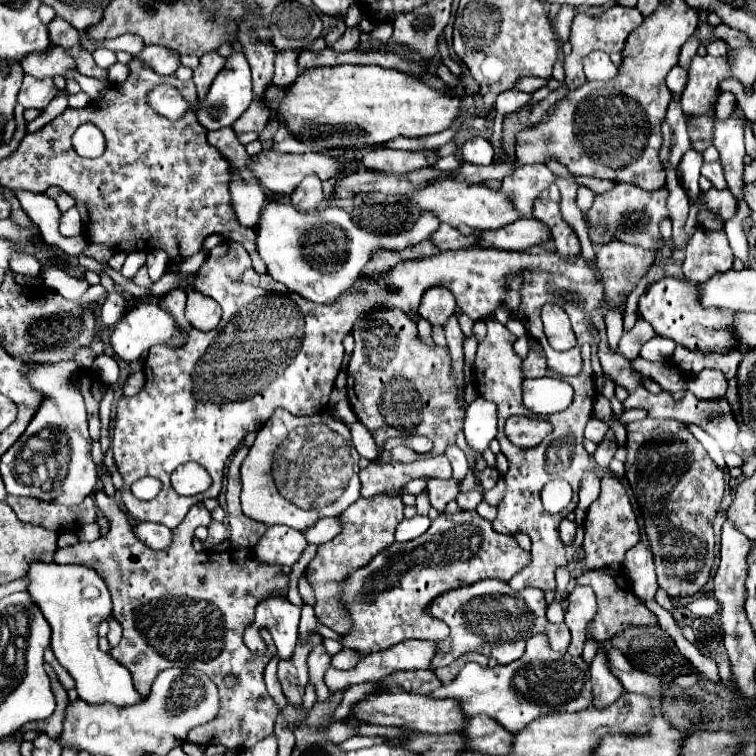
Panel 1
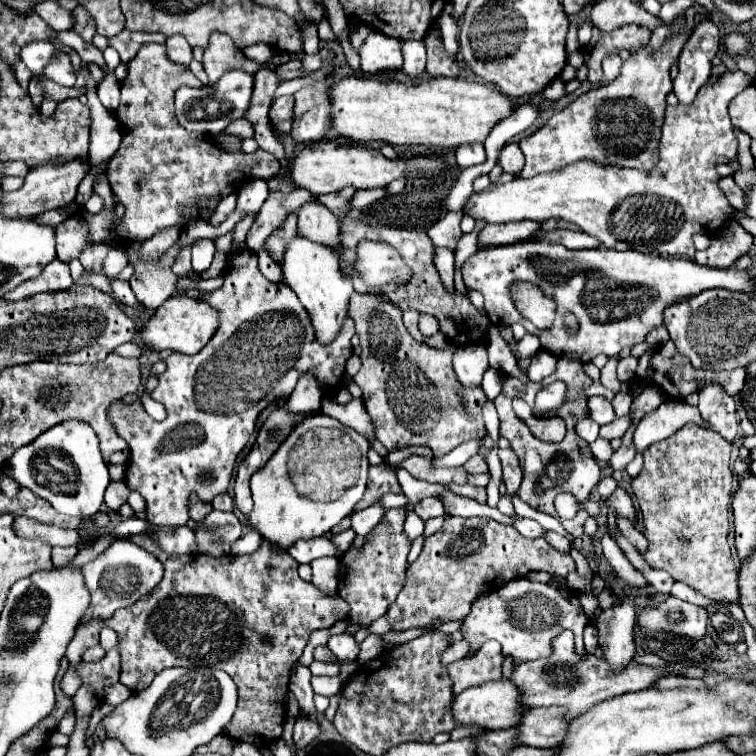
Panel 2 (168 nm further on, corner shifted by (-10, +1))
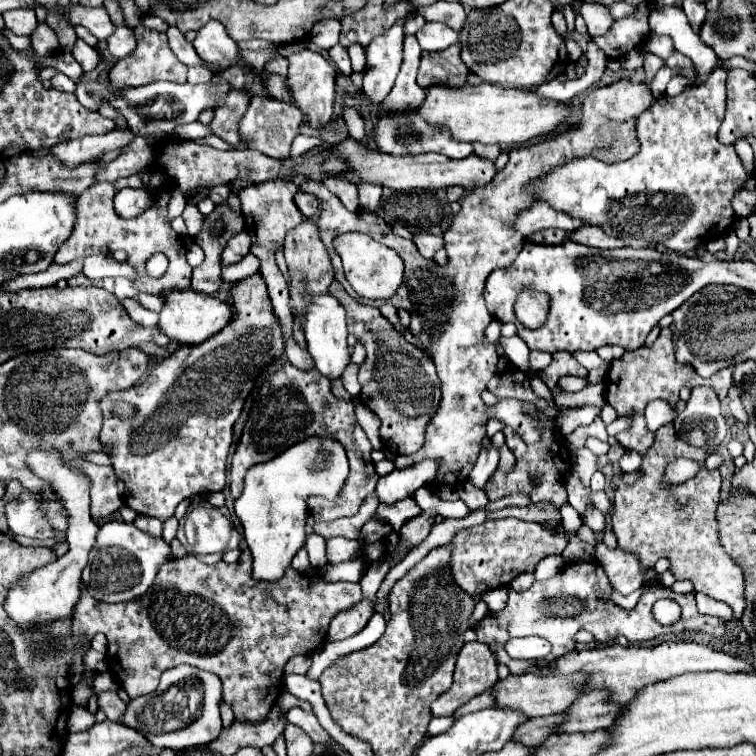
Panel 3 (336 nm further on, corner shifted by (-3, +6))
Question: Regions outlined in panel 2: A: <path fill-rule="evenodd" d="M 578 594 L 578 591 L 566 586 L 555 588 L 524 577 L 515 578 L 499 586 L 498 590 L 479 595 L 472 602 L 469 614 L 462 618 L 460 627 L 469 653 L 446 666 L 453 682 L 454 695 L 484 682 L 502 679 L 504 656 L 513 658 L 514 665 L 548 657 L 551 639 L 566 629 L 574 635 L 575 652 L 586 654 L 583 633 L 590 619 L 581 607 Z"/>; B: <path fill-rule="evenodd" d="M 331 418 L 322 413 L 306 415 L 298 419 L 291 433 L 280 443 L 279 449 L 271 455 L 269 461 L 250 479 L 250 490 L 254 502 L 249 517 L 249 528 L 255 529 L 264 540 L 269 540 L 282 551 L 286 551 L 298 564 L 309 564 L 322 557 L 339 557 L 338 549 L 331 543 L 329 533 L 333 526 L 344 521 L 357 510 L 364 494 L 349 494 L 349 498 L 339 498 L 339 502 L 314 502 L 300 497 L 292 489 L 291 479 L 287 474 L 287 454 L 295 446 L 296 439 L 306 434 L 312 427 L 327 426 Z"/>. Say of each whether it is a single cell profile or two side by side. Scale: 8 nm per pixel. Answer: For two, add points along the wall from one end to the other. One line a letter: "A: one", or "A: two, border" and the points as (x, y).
A: two, border (504, 655), (498, 643), (494, 639), (489, 639), (474, 653), (466, 657)
B: two, border (328, 536), (323, 534), (308, 538), (301, 537), (296, 539), (285, 550)

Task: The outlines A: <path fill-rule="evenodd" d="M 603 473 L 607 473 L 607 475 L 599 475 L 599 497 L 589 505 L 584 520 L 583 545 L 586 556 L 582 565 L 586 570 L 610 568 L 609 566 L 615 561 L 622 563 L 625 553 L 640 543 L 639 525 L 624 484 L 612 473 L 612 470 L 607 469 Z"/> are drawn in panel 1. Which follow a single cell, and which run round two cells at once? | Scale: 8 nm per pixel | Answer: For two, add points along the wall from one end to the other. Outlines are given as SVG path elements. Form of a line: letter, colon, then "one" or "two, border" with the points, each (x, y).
A: one

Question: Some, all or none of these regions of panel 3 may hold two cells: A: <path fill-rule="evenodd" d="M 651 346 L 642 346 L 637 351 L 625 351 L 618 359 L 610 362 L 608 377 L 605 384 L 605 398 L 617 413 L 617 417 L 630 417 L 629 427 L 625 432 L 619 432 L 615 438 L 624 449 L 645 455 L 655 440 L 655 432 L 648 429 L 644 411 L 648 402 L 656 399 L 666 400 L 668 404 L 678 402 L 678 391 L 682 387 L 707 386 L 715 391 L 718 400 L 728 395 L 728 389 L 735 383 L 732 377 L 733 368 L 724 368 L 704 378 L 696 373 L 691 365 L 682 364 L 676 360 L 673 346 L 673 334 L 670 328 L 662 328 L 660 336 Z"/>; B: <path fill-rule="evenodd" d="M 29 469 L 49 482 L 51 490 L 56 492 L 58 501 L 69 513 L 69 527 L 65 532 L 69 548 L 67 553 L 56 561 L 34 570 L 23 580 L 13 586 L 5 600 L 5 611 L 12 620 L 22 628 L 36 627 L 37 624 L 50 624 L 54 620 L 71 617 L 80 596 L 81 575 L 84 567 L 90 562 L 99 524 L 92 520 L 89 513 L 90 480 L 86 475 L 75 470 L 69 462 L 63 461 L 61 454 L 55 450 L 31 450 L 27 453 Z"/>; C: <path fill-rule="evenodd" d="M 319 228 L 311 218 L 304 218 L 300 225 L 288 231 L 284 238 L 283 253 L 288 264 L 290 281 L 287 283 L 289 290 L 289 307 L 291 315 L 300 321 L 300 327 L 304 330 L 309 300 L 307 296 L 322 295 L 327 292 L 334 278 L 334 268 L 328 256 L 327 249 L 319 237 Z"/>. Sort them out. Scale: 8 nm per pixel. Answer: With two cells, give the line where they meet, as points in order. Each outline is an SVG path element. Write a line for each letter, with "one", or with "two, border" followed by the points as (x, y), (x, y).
A: one
B: one
C: one

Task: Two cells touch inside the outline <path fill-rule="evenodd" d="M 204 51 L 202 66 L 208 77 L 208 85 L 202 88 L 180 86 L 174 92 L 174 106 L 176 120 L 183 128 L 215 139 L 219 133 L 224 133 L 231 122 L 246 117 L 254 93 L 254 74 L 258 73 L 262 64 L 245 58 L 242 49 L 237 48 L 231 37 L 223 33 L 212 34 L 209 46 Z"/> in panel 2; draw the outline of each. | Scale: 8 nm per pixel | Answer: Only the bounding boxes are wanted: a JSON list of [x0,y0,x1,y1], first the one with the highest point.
[[202,33,262,85],[174,69,254,139]]

